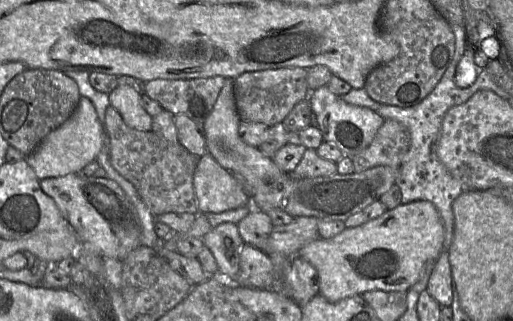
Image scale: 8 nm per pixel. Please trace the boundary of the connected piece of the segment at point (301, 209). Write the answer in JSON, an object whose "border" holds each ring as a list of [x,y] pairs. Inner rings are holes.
{"border":[[[227,79],[210,115],[202,124],[207,152],[223,168],[246,182],[246,192],[254,209],[278,208],[294,218],[308,216],[316,219],[345,221],[378,201],[396,184],[398,170],[389,166],[377,166],[348,175],[293,177],[282,171],[272,158],[262,153],[259,147],[248,145],[241,139],[238,133],[240,122],[234,95],[234,79]]]}

